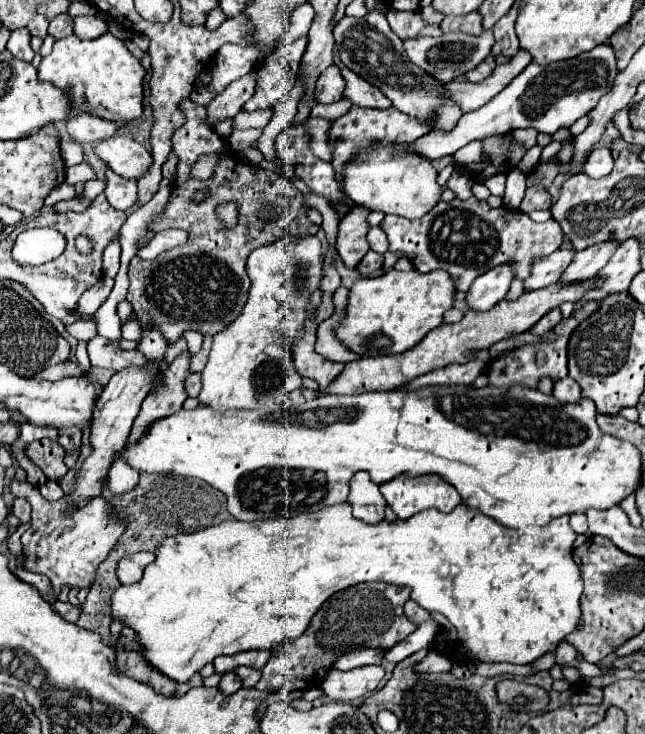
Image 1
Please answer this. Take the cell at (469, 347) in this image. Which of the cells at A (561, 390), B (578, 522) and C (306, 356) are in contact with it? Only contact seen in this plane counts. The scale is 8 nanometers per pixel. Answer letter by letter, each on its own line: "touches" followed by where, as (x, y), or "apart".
A: apart
B: apart
C: touches (334, 379)

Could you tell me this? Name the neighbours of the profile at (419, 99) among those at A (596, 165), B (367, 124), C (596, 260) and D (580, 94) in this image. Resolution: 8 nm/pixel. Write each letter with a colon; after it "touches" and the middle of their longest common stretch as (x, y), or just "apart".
A: apart
B: touches (415, 116)
C: apart
D: touches (452, 127)

